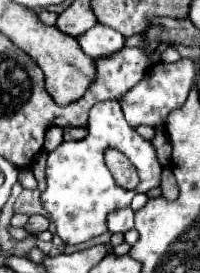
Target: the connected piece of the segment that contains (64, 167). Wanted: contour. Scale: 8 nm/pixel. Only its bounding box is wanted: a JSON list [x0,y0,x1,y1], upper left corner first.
[42,101,160,245]

